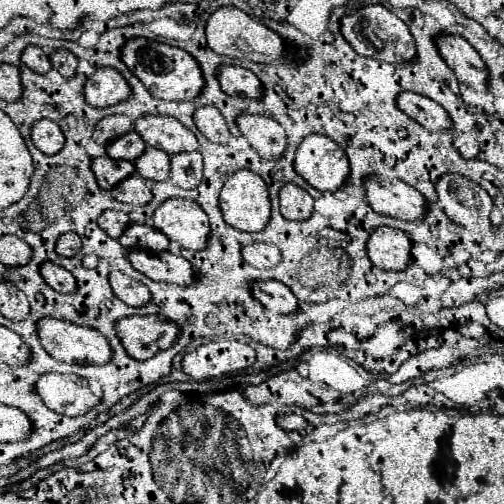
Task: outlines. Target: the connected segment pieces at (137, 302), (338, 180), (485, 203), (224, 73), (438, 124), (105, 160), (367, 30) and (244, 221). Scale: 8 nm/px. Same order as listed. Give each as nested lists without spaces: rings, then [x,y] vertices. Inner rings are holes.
[[[114,271],[110,273],[110,287],[114,291],[114,295],[124,303],[124,305],[130,305],[130,307],[140,307],[144,305],[148,299],[150,299],[150,291],[144,283],[140,281],[134,281],[132,277],[120,273],[120,271]]]
[[[308,133],[296,149],[294,171],[318,191],[336,191],[346,179],[348,161],[330,137]]]
[[[444,173],[436,181],[438,207],[456,223],[464,227],[476,227],[480,231],[490,229],[490,195],[474,181],[458,173]]]
[[[224,63],[224,65],[220,65],[220,69],[216,69],[216,77],[220,81],[220,89],[224,89],[224,93],[228,93],[228,95],[258,97],[258,93],[260,93],[260,81],[248,69]]]
[[[402,91],[396,101],[398,101],[398,107],[408,117],[418,121],[424,129],[428,129],[428,131],[446,129],[450,117],[436,101],[420,95],[420,93],[412,93],[412,91]]]
[[[108,155],[92,159],[90,169],[94,171],[100,189],[112,189],[116,183],[120,183],[134,171],[130,161],[116,161],[116,159],[110,159]]]
[[[374,3],[370,7],[362,5],[356,11],[342,15],[340,31],[344,39],[352,45],[352,49],[362,57],[374,57],[386,63],[398,63],[398,61],[408,61],[416,51],[416,45],[404,21],[400,21],[392,11],[388,11],[380,3]]]
[[[240,169],[220,191],[220,211],[228,225],[240,231],[260,231],[270,219],[270,199],[260,175]]]

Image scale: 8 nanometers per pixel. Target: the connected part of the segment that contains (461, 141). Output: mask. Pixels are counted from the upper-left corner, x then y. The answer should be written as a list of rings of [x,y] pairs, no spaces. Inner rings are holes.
[[[456,133],[452,143],[460,151],[460,155],[466,159],[474,159],[478,155],[478,141],[470,133]]]

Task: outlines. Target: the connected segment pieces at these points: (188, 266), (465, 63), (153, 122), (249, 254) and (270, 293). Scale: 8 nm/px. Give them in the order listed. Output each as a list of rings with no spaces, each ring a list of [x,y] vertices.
[[[136,249],[136,253],[128,253],[128,259],[138,273],[152,281],[188,285],[194,279],[192,263],[180,253],[170,253],[166,249],[164,253],[144,253],[144,249]]]
[[[442,33],[440,37],[436,37],[436,45],[440,57],[464,85],[468,85],[474,91],[486,89],[486,73],[488,73],[486,65],[476,53],[476,49],[464,37]]]
[[[144,115],[134,123],[134,131],[146,145],[162,149],[170,155],[198,149],[196,135],[168,115]]]
[[[252,243],[252,245],[244,247],[242,257],[252,267],[272,269],[280,261],[280,251],[270,243]]]
[[[276,279],[252,281],[250,289],[252,289],[252,295],[256,297],[256,301],[260,301],[266,309],[270,309],[274,313],[296,311],[296,297],[282,281],[276,281]]]

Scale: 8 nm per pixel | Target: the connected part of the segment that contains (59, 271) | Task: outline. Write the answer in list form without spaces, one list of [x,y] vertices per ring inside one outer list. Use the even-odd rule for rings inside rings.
[[[52,261],[40,263],[40,275],[58,293],[72,293],[72,291],[76,291],[74,275],[68,269],[64,269],[64,267],[60,267],[60,265],[52,263]]]

